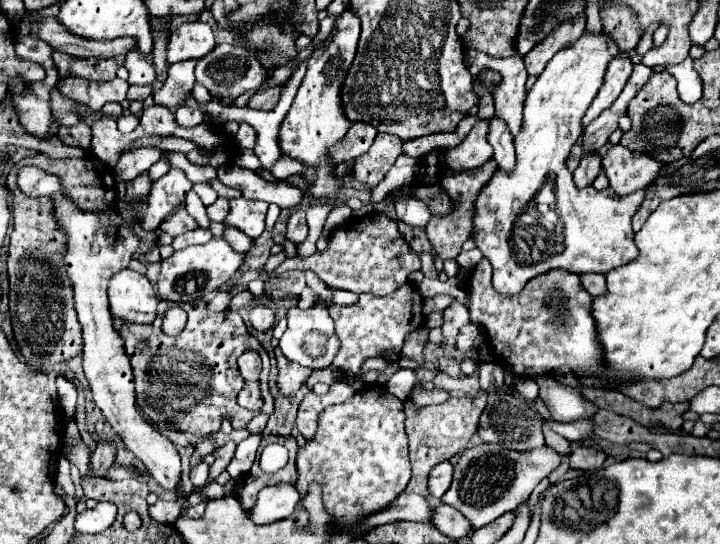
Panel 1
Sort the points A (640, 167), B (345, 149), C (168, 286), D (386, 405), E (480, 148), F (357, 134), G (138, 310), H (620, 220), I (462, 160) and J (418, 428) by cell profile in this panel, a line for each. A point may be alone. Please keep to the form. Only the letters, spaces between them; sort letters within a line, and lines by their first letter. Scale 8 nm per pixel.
A
B F
C
D
E I
G
H
J

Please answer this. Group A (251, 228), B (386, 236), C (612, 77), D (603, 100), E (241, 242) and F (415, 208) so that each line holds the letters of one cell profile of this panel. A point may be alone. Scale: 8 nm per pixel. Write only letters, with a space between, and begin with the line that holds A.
A
B
C D
E
F

